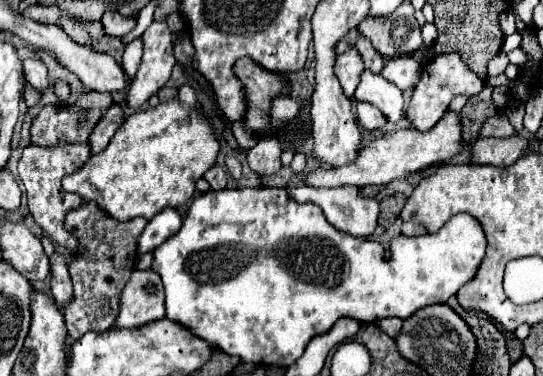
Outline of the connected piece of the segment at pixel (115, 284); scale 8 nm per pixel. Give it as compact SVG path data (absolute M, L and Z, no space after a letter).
M81 204L67 214L65 228L79 240L79 248L71 254L69 274L73 280L73 298L63 308L67 334L77 340L85 332L105 332L113 328L119 312L119 292L127 284L137 262L137 238L141 236L147 220L133 218L129 222L117 222L101 212L95 204Z

